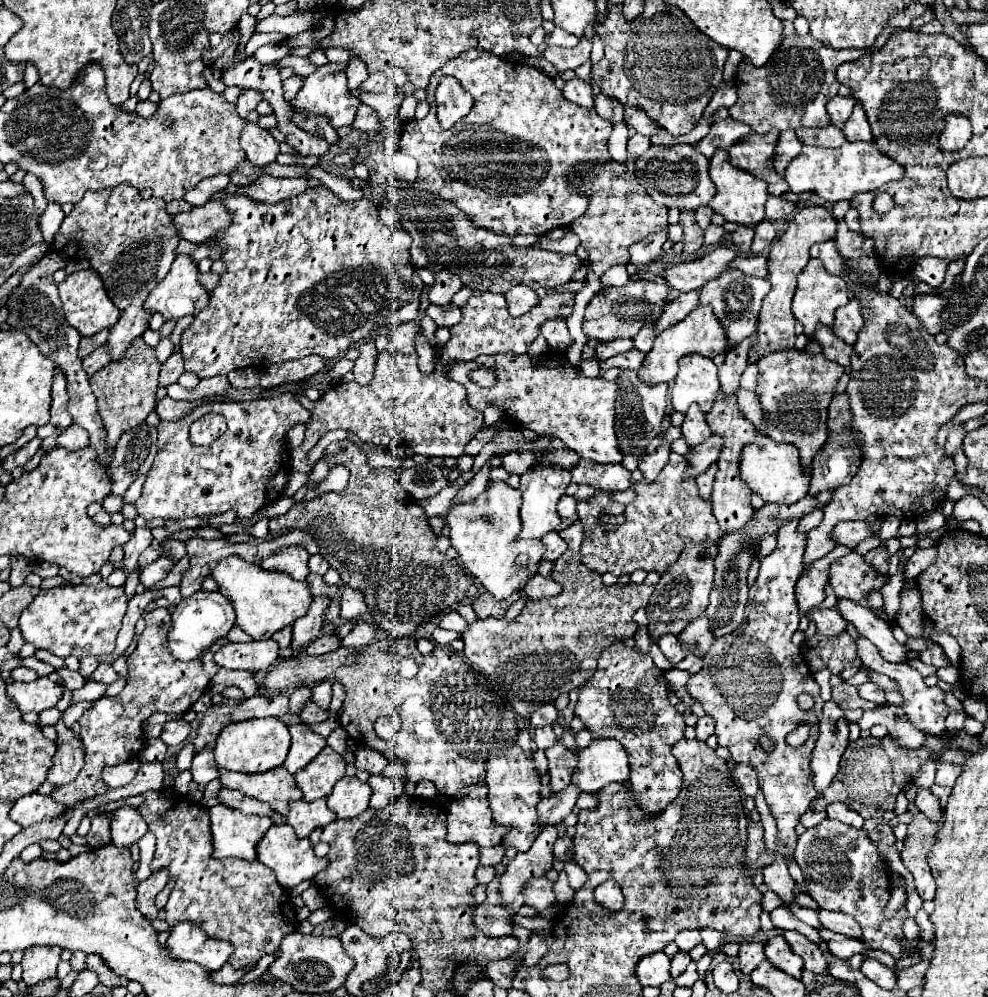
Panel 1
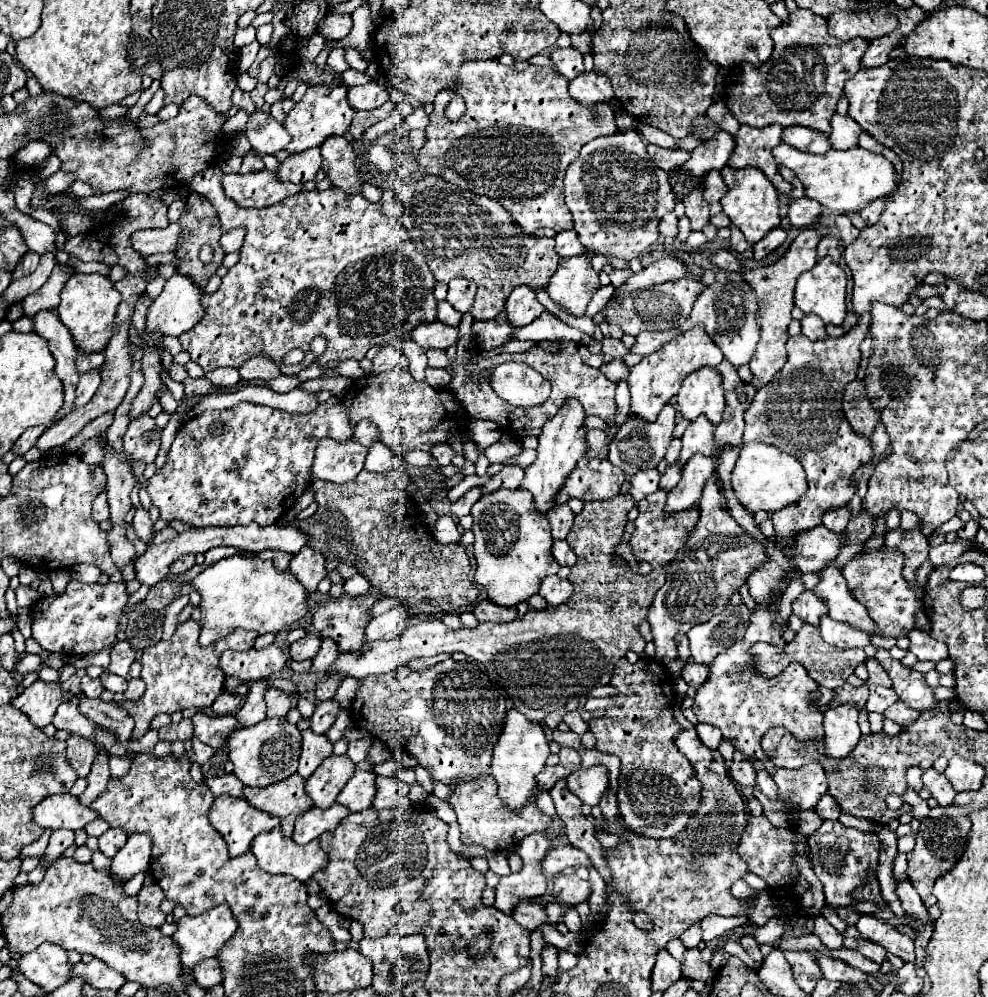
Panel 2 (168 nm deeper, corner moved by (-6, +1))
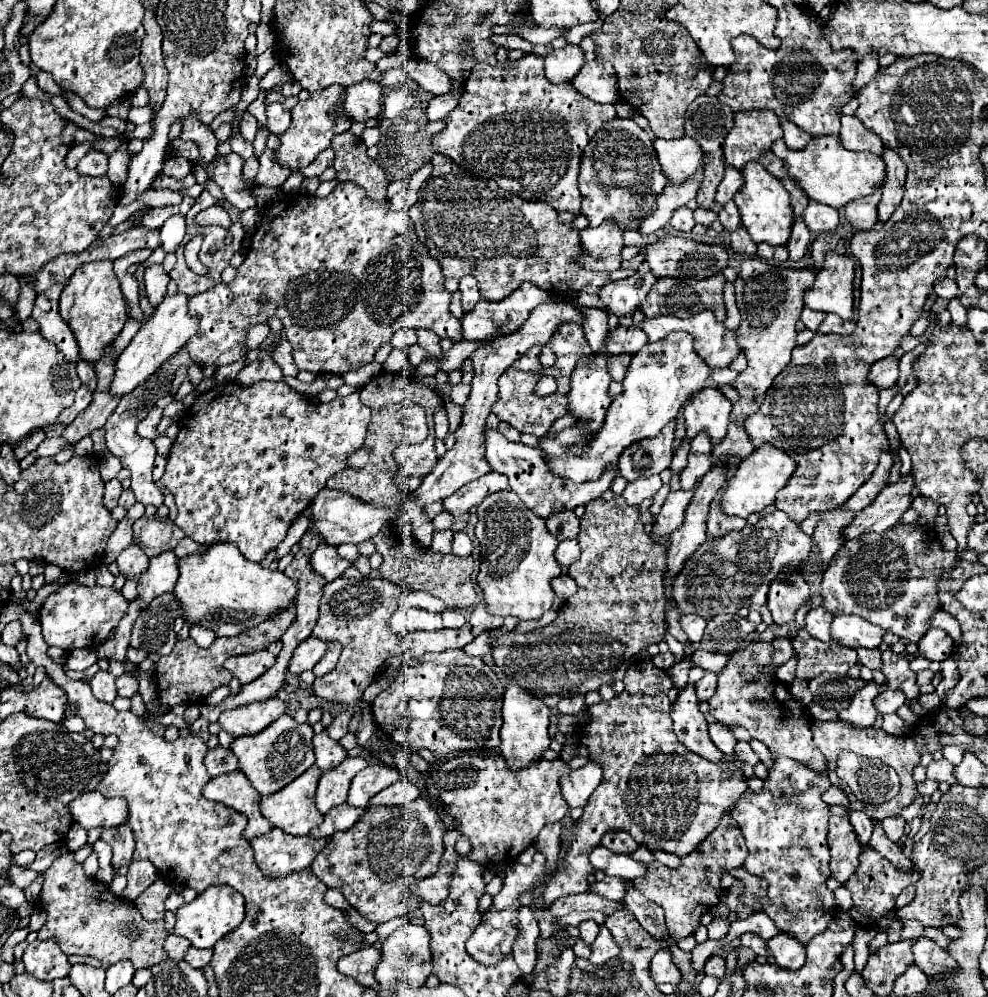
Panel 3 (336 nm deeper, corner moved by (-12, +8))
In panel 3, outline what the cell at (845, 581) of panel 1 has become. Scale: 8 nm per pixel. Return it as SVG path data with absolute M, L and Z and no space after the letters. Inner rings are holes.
M898 523L890 531L866 533L858 539L846 541L846 545L840 547L840 551L834 555L828 569L823 573L820 595L824 609L832 615L860 615L910 643L918 643L930 629L932 615L942 609L938 599L938 581L944 571L952 571L956 567L956 553L944 551L940 541L930 535L932 533L920 529L916 523Z

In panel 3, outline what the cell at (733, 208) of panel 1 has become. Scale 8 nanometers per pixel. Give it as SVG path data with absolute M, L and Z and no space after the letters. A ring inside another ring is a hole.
M746 163L746 171L742 171L742 175L746 179L746 185L736 193L734 201L740 209L744 229L750 233L754 243L768 243L772 247L786 245L794 225L794 211L784 183L770 175L760 163Z

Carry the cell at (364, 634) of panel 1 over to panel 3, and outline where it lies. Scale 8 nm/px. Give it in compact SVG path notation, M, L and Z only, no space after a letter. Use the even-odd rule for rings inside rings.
M396 609L390 625L396 633L412 633L412 631L436 631L436 629L444 629L442 617L422 611L422 609Z

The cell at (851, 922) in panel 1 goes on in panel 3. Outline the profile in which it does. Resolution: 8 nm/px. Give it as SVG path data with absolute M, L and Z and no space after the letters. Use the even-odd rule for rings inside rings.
M922 937L920 941L914 943L914 959L916 959L916 965L926 971L926 975L930 977L936 977L944 971L954 971L958 969L956 961L948 957L946 949L944 947L938 947L934 941Z

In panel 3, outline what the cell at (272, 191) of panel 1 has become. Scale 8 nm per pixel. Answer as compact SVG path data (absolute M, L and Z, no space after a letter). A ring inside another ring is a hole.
M228 153L224 157L218 157L216 167L210 177L218 187L222 187L228 203L238 207L240 211L254 207L254 197L250 195L248 185L242 181L242 157L240 155Z

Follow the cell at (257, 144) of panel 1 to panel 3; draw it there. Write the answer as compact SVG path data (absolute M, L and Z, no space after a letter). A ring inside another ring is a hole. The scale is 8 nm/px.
M272 103L266 107L266 115L268 115L268 131L274 135L280 135L288 129L290 125L290 109L286 109L282 103Z

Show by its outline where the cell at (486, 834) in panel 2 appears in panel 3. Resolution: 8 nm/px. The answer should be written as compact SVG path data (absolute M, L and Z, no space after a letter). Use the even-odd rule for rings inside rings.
M458 751L444 759L436 759L424 779L426 791L432 801L458 823L458 827L446 831L444 835L446 851L442 855L442 865L438 867L438 871L422 879L420 883L414 883L412 891L432 905L446 901L454 863L460 857L476 861L484 867L516 863L520 853L526 847L534 845L534 839L546 823L562 821L568 815L570 807L558 787L558 779L564 773L570 773L570 767L562 759L538 759L526 769L514 773L506 767L506 759L496 751ZM460 837L466 837L470 841L468 855L460 855L456 851L456 841Z

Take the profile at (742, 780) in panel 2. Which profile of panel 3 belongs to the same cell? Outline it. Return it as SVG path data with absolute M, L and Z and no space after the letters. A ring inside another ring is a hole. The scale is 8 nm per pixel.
M738 741L738 745L736 745L736 759L744 761L748 765L756 765L760 761L758 755L752 751L752 747L746 741Z

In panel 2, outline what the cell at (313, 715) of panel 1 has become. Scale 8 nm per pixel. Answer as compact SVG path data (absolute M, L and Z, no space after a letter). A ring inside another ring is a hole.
M324 700L324 702L318 702L316 704L316 710L314 710L314 716L312 716L312 730L316 734L326 734L328 728L334 724L336 720L336 714L340 710L340 704L336 700Z

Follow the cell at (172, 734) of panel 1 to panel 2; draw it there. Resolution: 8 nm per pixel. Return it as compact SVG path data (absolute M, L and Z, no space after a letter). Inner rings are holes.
M196 714L192 718L192 730L194 730L194 738L198 738L200 742L212 746L214 750L220 748L226 740L226 736L232 730L242 728L240 722L234 716L206 716L206 714Z

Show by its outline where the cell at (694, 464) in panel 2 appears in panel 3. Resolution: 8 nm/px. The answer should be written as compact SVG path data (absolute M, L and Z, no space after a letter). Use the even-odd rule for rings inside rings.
M670 491L650 533L654 543L664 543L662 539L670 537L672 531L676 531L684 523L684 511L690 499L692 499L692 491Z

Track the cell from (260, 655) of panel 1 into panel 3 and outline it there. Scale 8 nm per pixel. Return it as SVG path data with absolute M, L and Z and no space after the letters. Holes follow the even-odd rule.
M258 651L250 655L238 655L226 659L224 667L240 681L240 683L250 683L258 679L262 673L266 673L272 665L276 663L276 657L270 651Z

